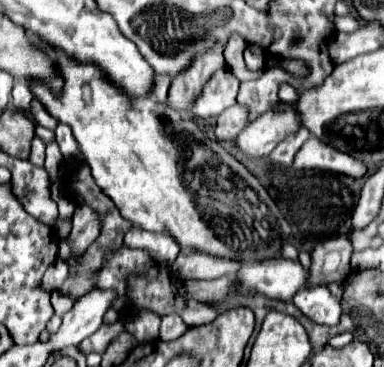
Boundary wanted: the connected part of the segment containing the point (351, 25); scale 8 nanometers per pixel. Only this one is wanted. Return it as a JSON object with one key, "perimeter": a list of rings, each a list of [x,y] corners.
{"perimeter":[[[336,16],[336,28],[342,32],[352,32],[362,26],[362,20],[358,16]]]}

